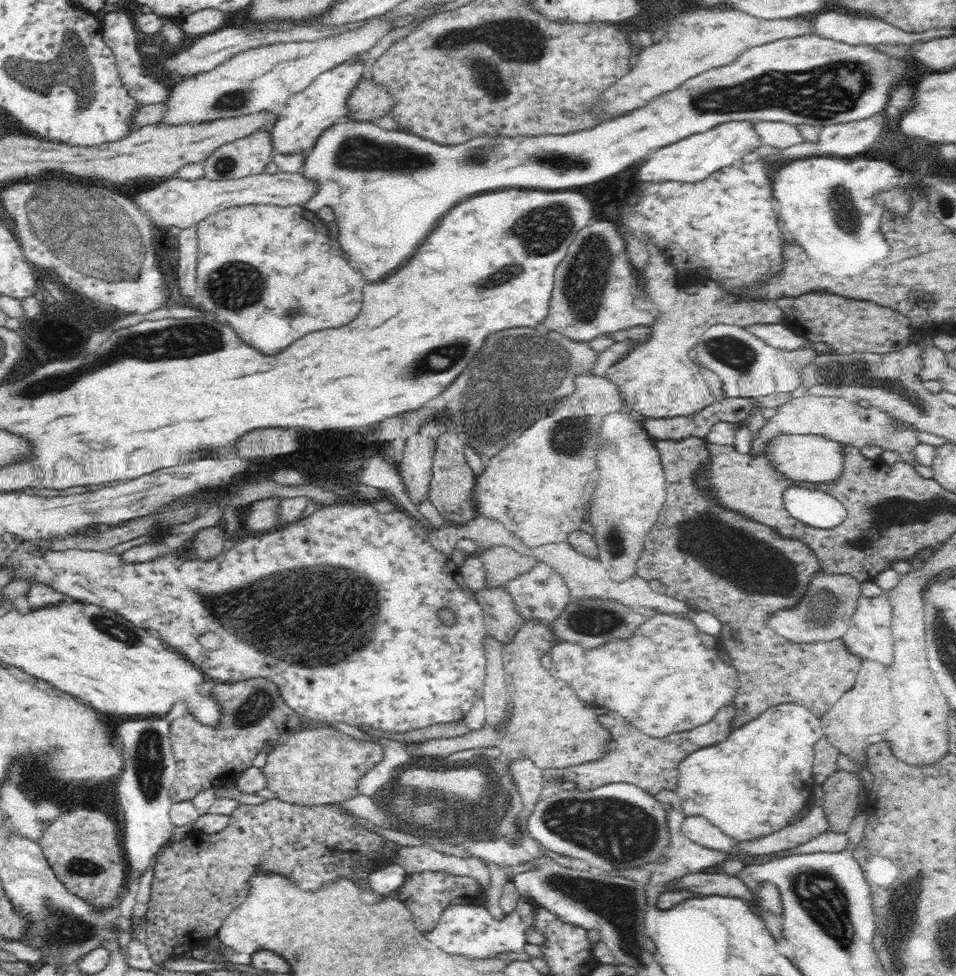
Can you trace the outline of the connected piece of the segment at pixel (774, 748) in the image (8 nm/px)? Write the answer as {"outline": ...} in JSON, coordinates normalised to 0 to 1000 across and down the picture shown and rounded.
{"outline":[[[818,720],[803,725],[795,734],[780,742],[774,743],[754,759],[731,766],[711,780],[708,785],[707,813],[711,819],[717,835],[726,834],[738,838],[755,855],[768,862],[788,863],[801,860],[803,857],[826,847],[842,831],[848,820],[848,814],[833,816],[812,816],[801,814],[812,811],[810,795],[849,795],[853,785],[853,760],[861,753],[858,734],[833,720]]]}

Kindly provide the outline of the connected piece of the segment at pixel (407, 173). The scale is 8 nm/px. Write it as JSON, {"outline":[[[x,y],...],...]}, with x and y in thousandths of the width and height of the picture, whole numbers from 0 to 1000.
{"outline":[[[847,34],[781,49],[766,64],[718,82],[707,92],[688,98],[674,111],[615,133],[573,141],[502,141],[483,150],[460,150],[415,133],[406,126],[358,123],[344,129],[324,153],[316,176],[335,185],[335,197],[319,213],[331,218],[339,210],[347,211],[348,240],[356,257],[379,282],[380,289],[389,291],[406,285],[423,273],[446,242],[458,232],[460,224],[490,203],[525,193],[548,191],[550,195],[594,195],[596,191],[605,193],[638,184],[659,168],[676,164],[687,152],[701,150],[762,125],[822,125],[839,132],[857,132],[906,123],[931,115],[927,107],[930,88],[935,81],[948,81],[948,73],[953,74],[954,68],[955,64],[939,60],[937,55],[925,49],[891,47]]]}

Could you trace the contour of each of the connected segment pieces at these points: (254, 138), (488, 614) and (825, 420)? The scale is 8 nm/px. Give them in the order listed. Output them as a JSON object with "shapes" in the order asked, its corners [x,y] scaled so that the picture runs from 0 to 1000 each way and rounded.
{"shapes":[[[[266,132],[257,139],[230,149],[215,162],[215,182],[236,184],[245,178],[271,179],[286,165],[289,156],[283,134]]],[[[521,602],[521,605],[504,605],[497,608],[497,612],[506,626],[506,638],[514,652],[523,660],[533,659],[548,639],[548,635],[539,627],[533,610]]],[[[841,406],[827,409],[822,414],[814,417],[813,424],[806,428],[806,430],[794,434],[794,447],[789,451],[789,461],[787,461],[787,463],[800,463],[801,459],[805,457],[805,453],[812,451],[812,449],[816,449],[816,447],[854,446],[862,451],[876,453],[877,455],[889,457],[891,459],[901,460],[906,459],[906,457],[913,457],[914,459],[922,461],[924,468],[928,471],[951,477],[951,480],[962,488],[973,490],[975,489],[973,476],[962,474],[960,468],[958,468],[957,461],[960,455],[962,455],[960,443],[961,442],[956,434],[940,430],[919,417],[904,416],[900,413],[887,411],[882,408],[853,407],[848,409],[845,406]]]]}

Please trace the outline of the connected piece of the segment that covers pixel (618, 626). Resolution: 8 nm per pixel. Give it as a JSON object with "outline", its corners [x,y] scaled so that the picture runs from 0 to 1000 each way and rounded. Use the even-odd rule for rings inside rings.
{"outline":[[[598,612],[577,641],[583,656],[596,657],[614,666],[624,666],[636,660],[665,652],[667,643],[677,636],[678,628],[662,624],[647,615],[605,614]]]}

